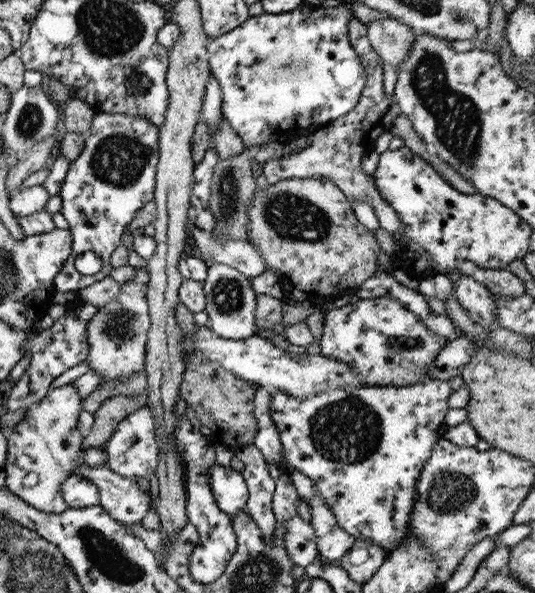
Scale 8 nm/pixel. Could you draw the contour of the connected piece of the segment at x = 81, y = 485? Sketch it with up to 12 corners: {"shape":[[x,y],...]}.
{"shape":[[77,474],[61,483],[66,507],[99,503],[97,486]]}

